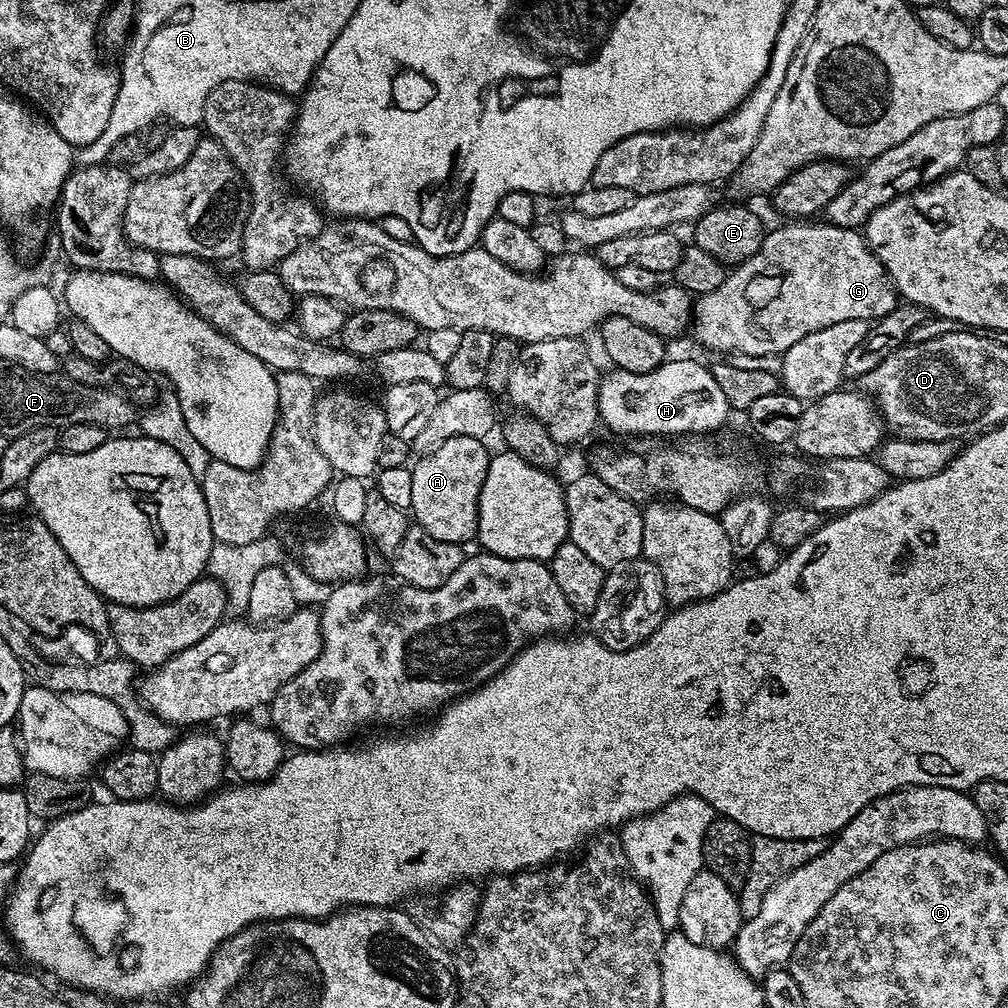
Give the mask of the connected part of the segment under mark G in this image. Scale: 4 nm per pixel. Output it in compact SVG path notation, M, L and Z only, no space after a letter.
M784 222L781 228L776 228L767 233L762 246L748 260L735 265L727 278L718 286L718 290L710 290L710 294L699 297L695 301L690 321L690 332L696 335L696 340L704 348L713 348L716 352L728 352L727 354L739 354L742 356L780 356L787 348L794 346L794 342L806 338L806 334L814 334L818 330L826 330L826 326L834 326L834 322L850 322L851 320L867 320L875 322L890 314L898 303L896 287L892 285L892 278L888 275L882 262L868 249L867 243L857 229L839 228L827 222Z

